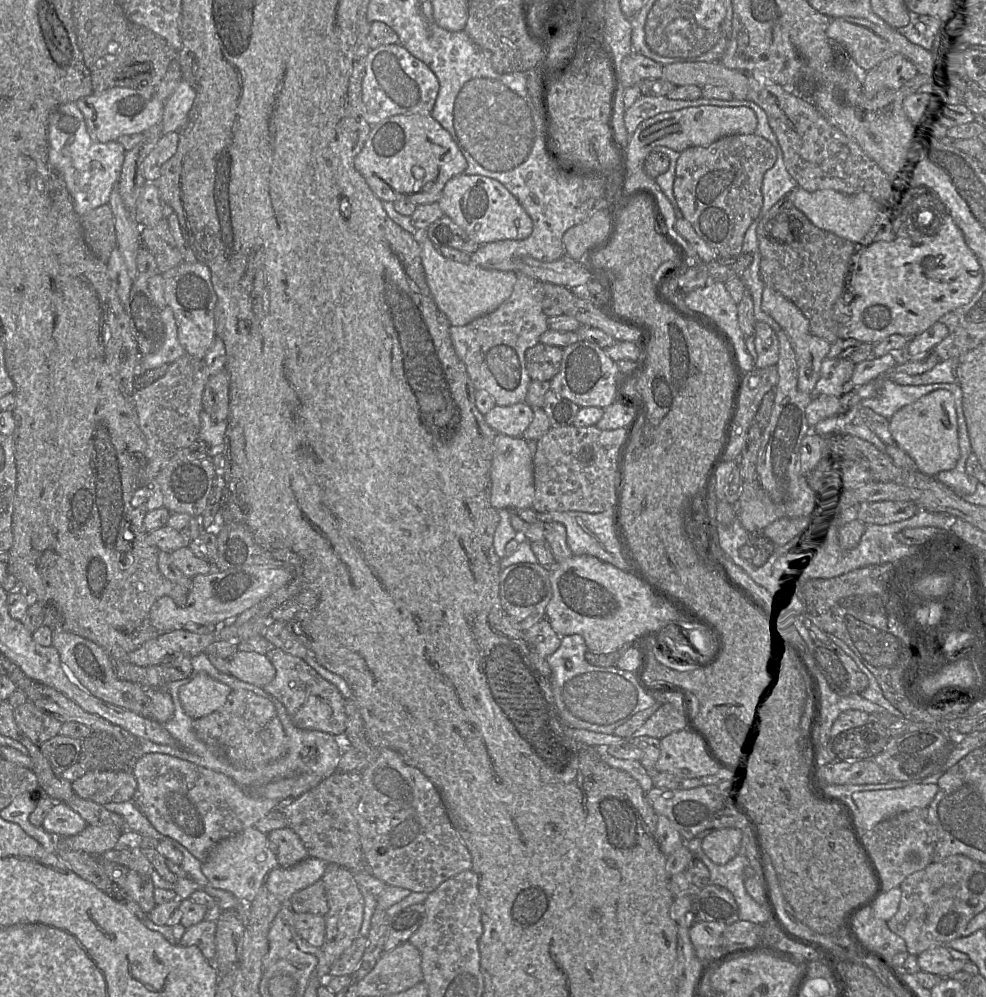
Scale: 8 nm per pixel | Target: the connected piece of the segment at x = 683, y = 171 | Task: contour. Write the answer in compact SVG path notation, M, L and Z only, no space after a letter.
M755 134L728 135L708 146L689 147L680 153L674 196L683 218L719 257L742 253L744 235L762 207L763 176L776 159L775 147Z

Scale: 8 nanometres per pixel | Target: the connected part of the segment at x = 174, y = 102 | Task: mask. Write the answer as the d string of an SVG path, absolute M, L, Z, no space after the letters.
M184 79L164 103L164 112L160 123L162 134L178 132L187 120L196 97L193 87Z

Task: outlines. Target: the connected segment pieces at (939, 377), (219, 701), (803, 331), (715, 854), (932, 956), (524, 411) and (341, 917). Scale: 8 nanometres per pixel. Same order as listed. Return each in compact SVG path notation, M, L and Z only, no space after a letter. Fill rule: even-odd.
M949 358L936 365L931 370L918 375L909 375L906 373L892 373L889 371L886 375L899 385L927 385L937 383L955 383L955 369L958 358Z
M199 672L179 689L179 700L185 713L197 719L221 708L232 689L205 672Z
M766 285L764 286L762 293L761 309L779 324L789 338L796 355L798 367L798 389L802 392L813 394L815 385L820 378L822 361L830 350L830 343L812 334L808 320L793 302Z
M738 828L712 829L702 839L702 849L713 863L724 865L744 847L744 835L745 830Z
M948 946L932 947L917 955L917 962L921 971L936 974L942 978L962 971L968 960L970 959L965 953Z
M526 402L511 406L495 405L484 415L484 420L497 434L519 438L532 422L533 411Z
M327 863L321 879L324 882L329 911L325 915L325 939L320 949L323 951L326 963L331 968L341 954L360 936L364 898L354 878L354 872L345 867L335 863Z

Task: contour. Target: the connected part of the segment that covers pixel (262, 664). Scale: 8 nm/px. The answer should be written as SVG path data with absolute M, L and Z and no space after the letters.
M237 651L230 660L229 674L243 682L263 688L274 679L276 670L266 655Z

